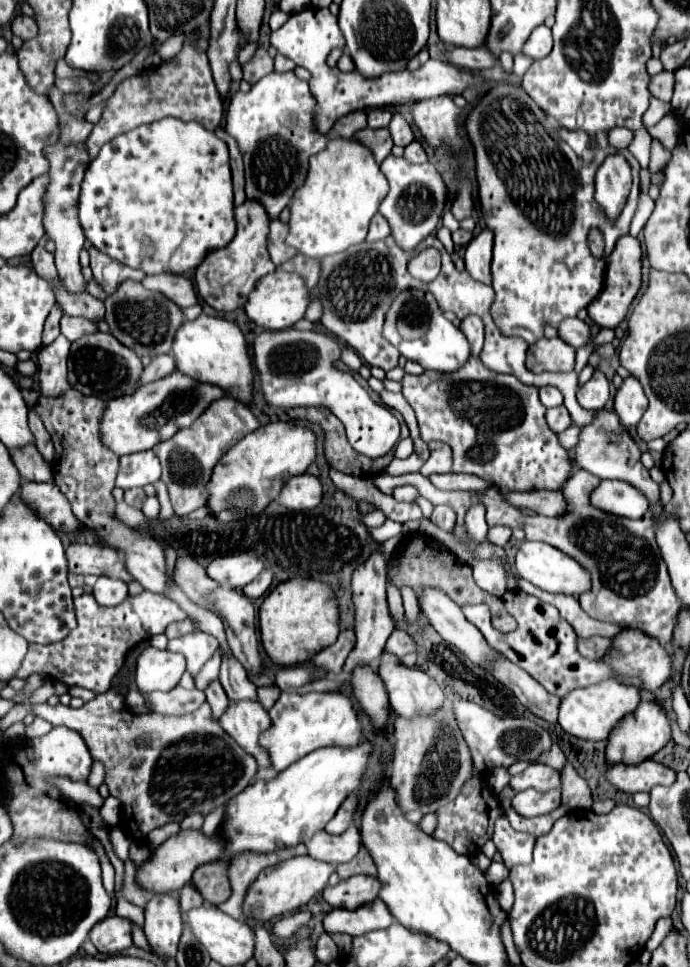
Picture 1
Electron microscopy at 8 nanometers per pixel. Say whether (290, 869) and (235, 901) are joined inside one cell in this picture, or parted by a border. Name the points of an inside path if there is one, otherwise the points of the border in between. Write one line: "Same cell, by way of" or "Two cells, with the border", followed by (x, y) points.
Two cells, with the border (244, 919), (243, 902), (250, 885), (258, 878), (258, 875), (264, 869), (277, 865), (279, 862), (307, 854)

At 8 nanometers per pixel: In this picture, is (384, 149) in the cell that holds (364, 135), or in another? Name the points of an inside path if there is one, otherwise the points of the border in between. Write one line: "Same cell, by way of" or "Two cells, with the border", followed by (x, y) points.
Same cell, by way of (374, 142)

